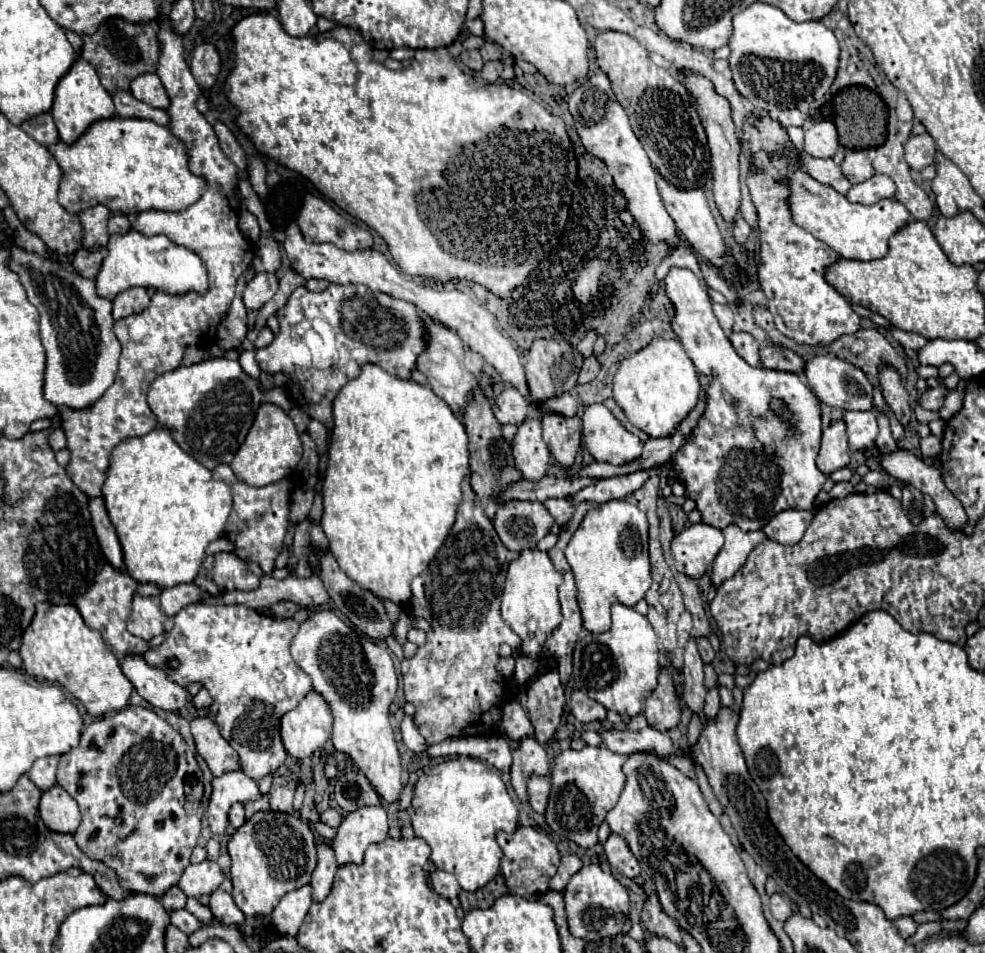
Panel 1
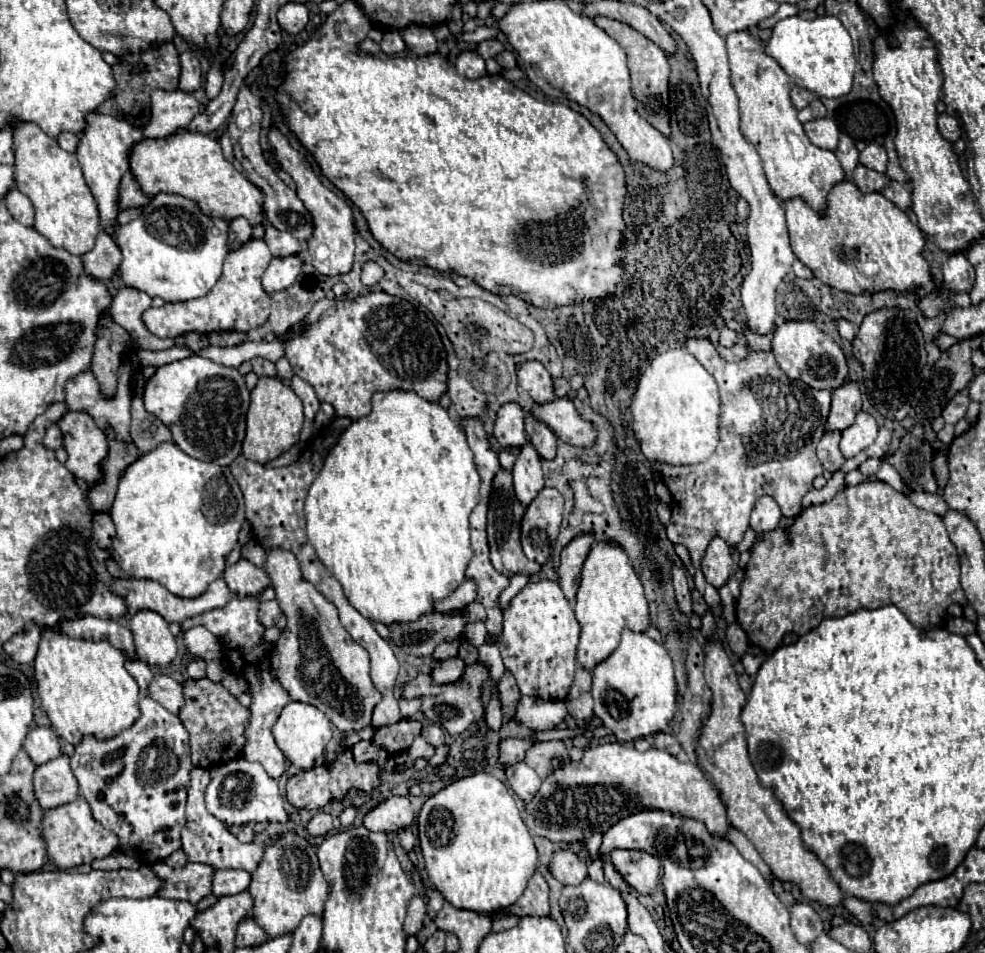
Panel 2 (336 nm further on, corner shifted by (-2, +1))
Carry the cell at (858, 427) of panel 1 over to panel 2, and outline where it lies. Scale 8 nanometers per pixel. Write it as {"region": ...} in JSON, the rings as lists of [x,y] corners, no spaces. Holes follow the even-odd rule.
{"region":[[[857,413],[855,423],[841,433],[841,453],[845,455],[845,459],[865,451],[875,441],[877,433],[877,421],[869,413]]]}

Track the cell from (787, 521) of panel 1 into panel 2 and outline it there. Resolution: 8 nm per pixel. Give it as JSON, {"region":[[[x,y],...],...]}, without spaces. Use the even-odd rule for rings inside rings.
{"region":[[[761,497],[751,513],[751,529],[755,533],[765,533],[765,531],[773,531],[777,529],[781,521],[781,511],[779,505],[775,503],[773,497]]]}

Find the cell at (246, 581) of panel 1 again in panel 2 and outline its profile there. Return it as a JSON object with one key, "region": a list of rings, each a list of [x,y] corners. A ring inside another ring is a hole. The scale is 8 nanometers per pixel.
{"region":[[[239,559],[235,565],[229,565],[223,573],[223,579],[229,585],[229,589],[241,597],[259,595],[271,585],[271,579],[265,573],[265,569],[255,567],[247,559]]]}

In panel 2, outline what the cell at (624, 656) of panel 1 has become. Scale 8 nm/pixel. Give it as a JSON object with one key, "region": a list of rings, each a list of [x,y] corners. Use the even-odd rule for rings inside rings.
{"region":[[[625,629],[619,647],[607,659],[597,663],[591,673],[595,717],[599,717],[619,741],[635,741],[639,737],[663,731],[673,719],[677,705],[673,663],[665,647],[647,637],[645,633]]]}

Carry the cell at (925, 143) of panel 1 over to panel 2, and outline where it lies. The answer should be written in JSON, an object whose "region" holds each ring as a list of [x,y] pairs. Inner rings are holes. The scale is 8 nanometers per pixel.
{"region":[[[939,115],[937,119],[937,127],[939,127],[939,133],[943,139],[947,139],[949,143],[955,143],[959,137],[961,137],[961,127],[959,127],[959,121],[951,115]]]}

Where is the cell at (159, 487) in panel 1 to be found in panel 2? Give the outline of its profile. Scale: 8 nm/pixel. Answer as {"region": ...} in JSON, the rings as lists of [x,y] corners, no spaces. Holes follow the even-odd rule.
{"region":[[[161,443],[153,451],[143,453],[121,475],[111,519],[117,527],[113,539],[119,567],[135,579],[151,579],[167,587],[179,597],[197,597],[207,591],[207,585],[223,575],[225,557],[237,543],[241,523],[245,521],[243,495],[229,467],[205,463],[183,453],[175,443]]]}

